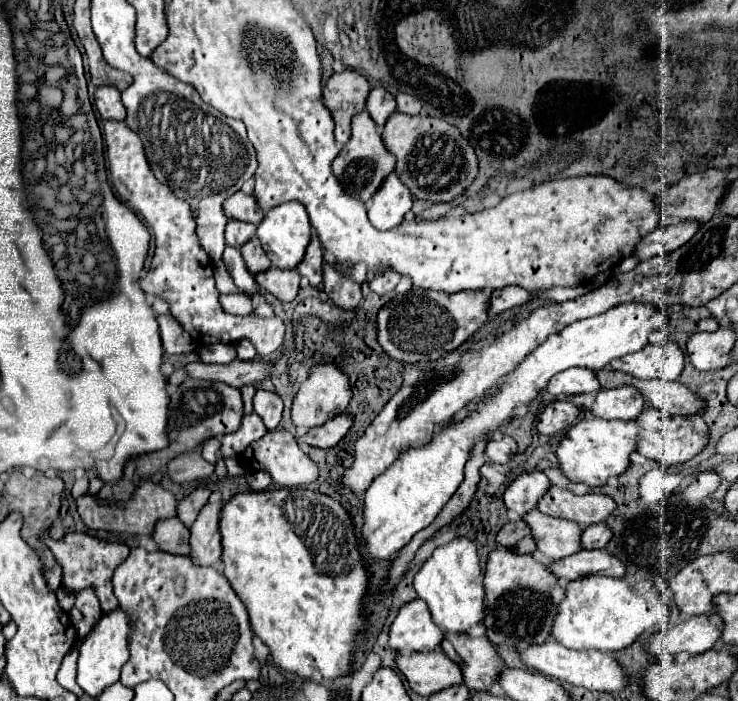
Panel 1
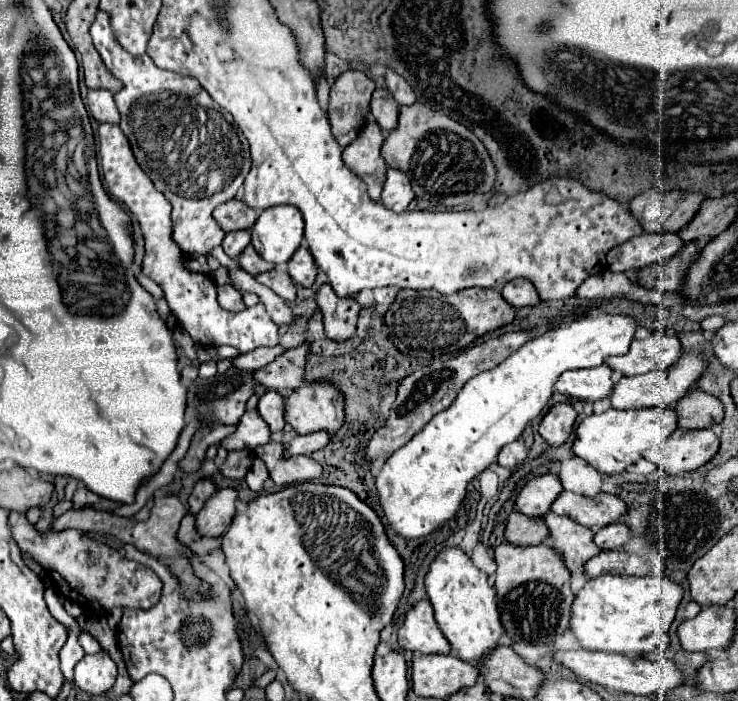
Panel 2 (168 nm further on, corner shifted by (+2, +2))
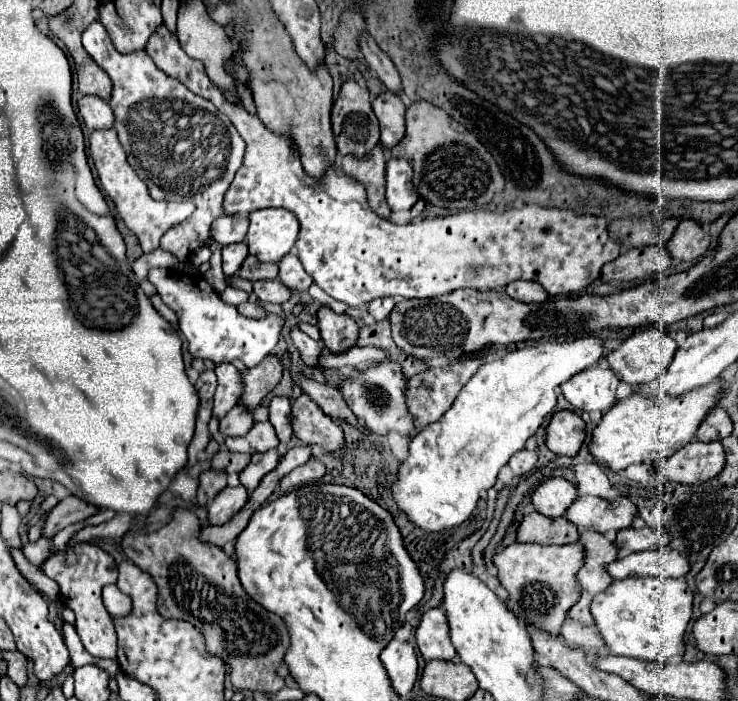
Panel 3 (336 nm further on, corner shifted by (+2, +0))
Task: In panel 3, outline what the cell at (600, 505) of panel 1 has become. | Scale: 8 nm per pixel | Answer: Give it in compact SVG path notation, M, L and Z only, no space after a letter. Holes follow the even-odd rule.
M580 495L572 507L566 511L566 519L574 523L580 531L596 531L606 533L610 529L622 531L632 527L632 519L636 517L636 505L628 497L620 497L618 501L608 501L602 497Z

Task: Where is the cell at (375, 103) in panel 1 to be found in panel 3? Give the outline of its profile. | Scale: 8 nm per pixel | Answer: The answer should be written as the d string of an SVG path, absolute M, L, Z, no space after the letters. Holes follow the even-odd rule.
M380 93L372 101L372 109L380 121L380 143L388 151L404 137L404 103L396 93Z

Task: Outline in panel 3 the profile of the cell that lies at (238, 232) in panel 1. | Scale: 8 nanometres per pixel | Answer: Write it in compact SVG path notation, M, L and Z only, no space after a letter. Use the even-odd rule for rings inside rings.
M234 243L228 247L222 247L222 271L226 277L234 277L236 271L240 269L242 261L246 259L248 249L246 243Z

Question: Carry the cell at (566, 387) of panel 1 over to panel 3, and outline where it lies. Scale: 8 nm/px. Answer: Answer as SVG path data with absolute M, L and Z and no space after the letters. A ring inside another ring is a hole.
M590 367L570 377L562 385L564 397L580 411L608 411L616 403L616 387L620 379L612 369Z

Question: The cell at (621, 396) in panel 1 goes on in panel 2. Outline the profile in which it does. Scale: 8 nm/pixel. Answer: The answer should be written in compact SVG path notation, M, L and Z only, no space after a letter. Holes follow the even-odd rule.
M682 355L670 369L666 371L650 371L646 375L636 375L636 377L622 377L610 395L612 409L644 409L644 407L670 407L676 403L686 391L690 391L698 377L702 375L702 369L706 363L702 361L700 355Z

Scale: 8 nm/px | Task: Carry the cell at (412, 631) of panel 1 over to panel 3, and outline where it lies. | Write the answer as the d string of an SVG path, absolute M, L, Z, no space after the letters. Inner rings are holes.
M430 609L422 615L422 621L416 629L416 645L426 661L430 659L446 659L454 661L454 645L450 641L450 627L446 621L446 613L438 609Z

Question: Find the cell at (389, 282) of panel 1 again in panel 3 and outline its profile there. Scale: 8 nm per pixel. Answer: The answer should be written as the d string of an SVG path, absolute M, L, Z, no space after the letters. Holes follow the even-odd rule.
M386 297L386 299L372 301L370 307L368 307L368 311L370 311L370 315L372 315L376 321L382 321L382 319L386 319L386 317L390 315L392 307L394 307L394 299L392 299L392 297Z

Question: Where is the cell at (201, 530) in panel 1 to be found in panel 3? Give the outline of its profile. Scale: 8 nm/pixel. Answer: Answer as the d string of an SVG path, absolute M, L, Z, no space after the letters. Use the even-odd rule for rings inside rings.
M238 485L238 487L228 487L222 493L218 493L218 497L214 497L214 501L206 507L208 509L208 519L210 525L222 525L228 519L232 519L248 501L248 491L246 487Z

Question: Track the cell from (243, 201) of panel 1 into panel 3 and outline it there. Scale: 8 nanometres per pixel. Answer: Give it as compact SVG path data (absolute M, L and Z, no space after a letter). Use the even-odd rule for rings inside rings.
M222 215L212 225L212 237L218 245L226 247L232 243L240 243L246 237L248 219L242 215Z

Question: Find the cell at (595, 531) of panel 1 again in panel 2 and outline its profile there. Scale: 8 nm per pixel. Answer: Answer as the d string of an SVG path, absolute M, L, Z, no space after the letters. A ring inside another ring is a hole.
M610 523L610 525L602 527L600 531L596 531L596 535L594 535L594 543L604 551L606 549L618 549L628 539L630 539L630 529L622 523Z

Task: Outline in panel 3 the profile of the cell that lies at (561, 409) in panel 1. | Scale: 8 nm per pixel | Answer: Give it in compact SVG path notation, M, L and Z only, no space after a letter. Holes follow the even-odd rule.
M558 411L552 415L550 425L546 427L546 445L556 455L574 457L584 439L586 439L586 423L572 411Z

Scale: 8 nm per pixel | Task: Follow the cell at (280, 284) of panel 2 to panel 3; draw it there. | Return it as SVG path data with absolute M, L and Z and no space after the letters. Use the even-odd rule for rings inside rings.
M274 279L274 281L256 281L252 285L252 289L254 289L254 295L258 297L258 301L262 301L262 303L282 305L292 295L290 289L286 289L278 279Z

